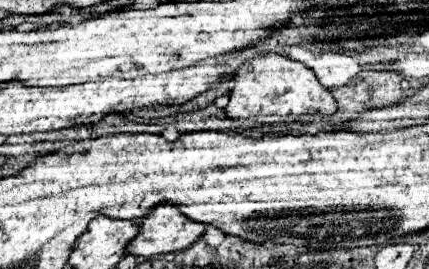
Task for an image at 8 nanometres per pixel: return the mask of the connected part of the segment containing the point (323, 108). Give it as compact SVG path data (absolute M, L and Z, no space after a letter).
M263 55L257 57L255 63L243 65L235 75L235 87L229 97L229 105L225 109L227 117L253 121L257 125L283 125L297 121L299 115L333 115L337 111L337 103L329 89L325 89L315 73L307 69L303 63L293 61L281 55Z

